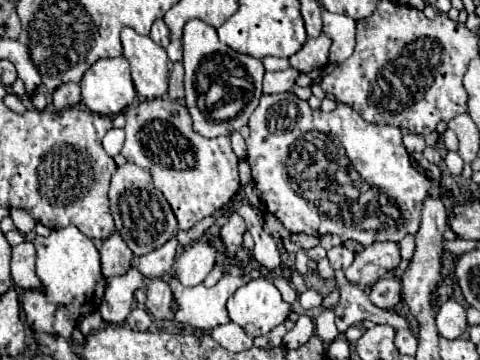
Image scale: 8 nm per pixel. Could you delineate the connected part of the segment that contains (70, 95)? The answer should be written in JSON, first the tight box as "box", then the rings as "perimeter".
{"box":[52,82,80,108],"perimeter":[[[66,82],[52,92],[52,104],[56,108],[68,108],[80,102],[80,84]]]}

